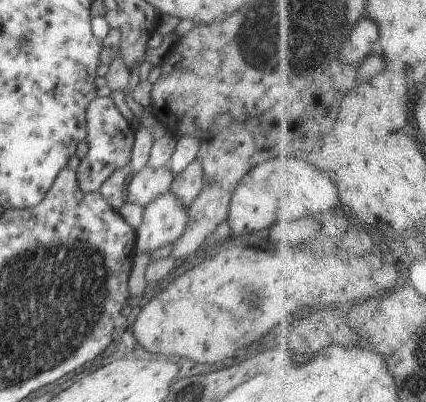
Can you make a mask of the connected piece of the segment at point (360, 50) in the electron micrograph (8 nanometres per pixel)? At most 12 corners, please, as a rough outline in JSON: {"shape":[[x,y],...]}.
{"shape":[[364,16],[341,58],[363,64],[376,51],[380,25]]}

